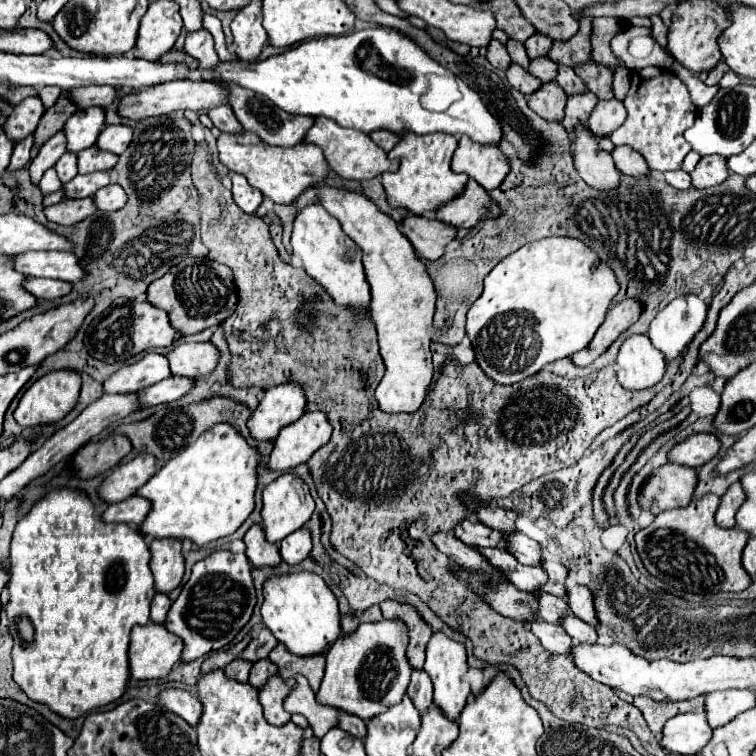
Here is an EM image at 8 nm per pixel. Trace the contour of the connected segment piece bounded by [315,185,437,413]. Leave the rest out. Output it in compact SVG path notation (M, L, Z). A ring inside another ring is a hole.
M325 185L315 189L321 205L341 223L347 237L363 251L365 277L371 287L371 319L377 329L379 351L385 363L385 375L375 389L379 409L385 413L415 413L425 401L433 377L429 325L433 323L437 293L427 267L417 257L409 239L401 235L395 221L381 213L365 195Z

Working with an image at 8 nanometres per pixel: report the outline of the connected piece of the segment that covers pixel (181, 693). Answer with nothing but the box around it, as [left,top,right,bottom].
[161,689,203,727]

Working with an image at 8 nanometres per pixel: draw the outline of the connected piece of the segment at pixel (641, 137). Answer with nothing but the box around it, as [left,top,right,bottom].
[611,67,697,171]

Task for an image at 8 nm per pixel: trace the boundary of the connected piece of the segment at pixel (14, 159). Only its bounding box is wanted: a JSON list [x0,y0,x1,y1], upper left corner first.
[7,137,33,171]

